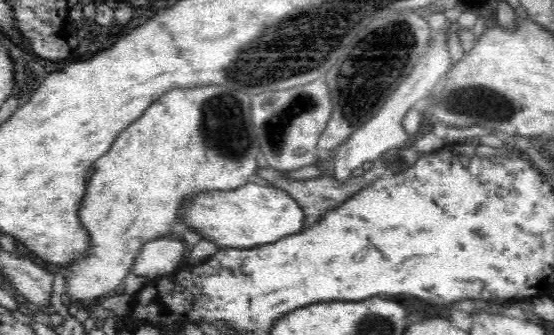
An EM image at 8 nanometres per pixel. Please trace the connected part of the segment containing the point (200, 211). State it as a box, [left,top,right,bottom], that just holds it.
[183,183,305,247]

